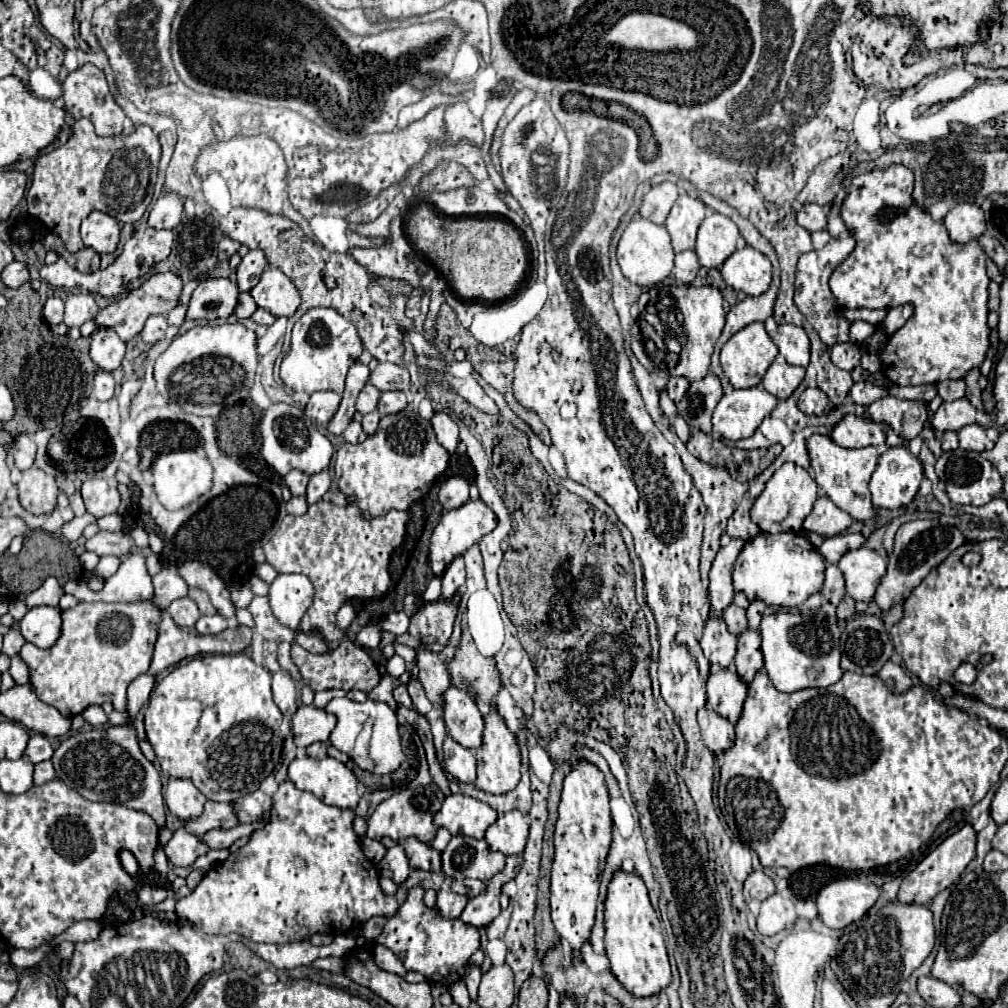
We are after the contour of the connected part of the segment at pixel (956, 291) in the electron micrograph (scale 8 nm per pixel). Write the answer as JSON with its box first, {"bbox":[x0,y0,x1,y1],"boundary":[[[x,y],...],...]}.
{"bbox":[829,164,989,386],"boundary":[[[893,164],[885,170],[871,170],[869,174],[853,178],[841,216],[855,234],[857,248],[843,264],[839,264],[829,280],[831,292],[843,308],[893,308],[907,302],[915,304],[915,314],[905,322],[903,328],[897,330],[897,334],[889,338],[885,356],[879,356],[881,364],[885,366],[885,376],[893,382],[897,378],[897,386],[937,384],[943,380],[965,378],[971,368],[983,364],[989,348],[987,256],[975,240],[967,244],[951,242],[943,222],[935,222],[925,210],[921,210],[911,200],[911,192],[913,172],[901,164]]]}

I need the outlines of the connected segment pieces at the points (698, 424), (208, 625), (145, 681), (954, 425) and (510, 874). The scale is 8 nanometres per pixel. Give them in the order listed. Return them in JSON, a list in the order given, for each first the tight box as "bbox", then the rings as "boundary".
[{"bbox":[677,374,723,434],"boundary":[[[707,374],[703,380],[691,382],[687,394],[677,404],[679,416],[695,430],[701,430],[705,434],[711,432],[711,414],[721,400],[723,390],[721,382],[715,374]]]},{"bbox":[195,614,227,634],"boundary":[[[213,614],[213,616],[201,616],[195,622],[195,630],[199,634],[219,634],[227,628],[227,620],[221,614]]]},{"bbox":[127,674,155,700],"boundary":[[[141,674],[129,684],[127,694],[129,694],[129,698],[145,698],[145,700],[149,700],[153,684],[155,684],[155,678],[151,674]]]},{"bbox":[931,398,977,432],"boundary":[[[967,398],[961,400],[953,400],[953,402],[943,402],[939,406],[939,410],[933,414],[931,418],[931,426],[939,432],[947,432],[947,430],[961,430],[967,424],[975,422],[975,414],[977,410],[973,408],[973,404]]]},{"bbox":[459,856,521,928],"boundary":[[[509,856],[505,870],[499,872],[499,876],[495,876],[495,880],[487,882],[487,892],[483,892],[483,896],[477,896],[475,900],[467,902],[465,910],[459,916],[459,920],[463,924],[473,926],[473,928],[485,928],[499,916],[499,912],[501,912],[501,908],[499,908],[501,886],[509,878],[515,878],[515,872],[519,872],[519,860],[521,860],[521,856]]]}]

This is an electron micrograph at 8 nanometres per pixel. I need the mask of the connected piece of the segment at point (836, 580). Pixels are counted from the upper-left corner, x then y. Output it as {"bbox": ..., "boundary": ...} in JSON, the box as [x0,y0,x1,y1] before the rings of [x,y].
{"bbox":[823,564,845,604],"boundary":[[[827,564],[827,572],[825,572],[825,588],[823,594],[829,598],[831,604],[839,604],[845,598],[845,580],[841,570],[835,564]]]}

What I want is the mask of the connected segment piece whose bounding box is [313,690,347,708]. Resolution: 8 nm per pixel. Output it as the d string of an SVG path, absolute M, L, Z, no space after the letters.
M323 690L323 692L315 692L315 706L317 708L325 708L329 704L331 698L337 698L337 696L345 696L347 692L345 690Z

